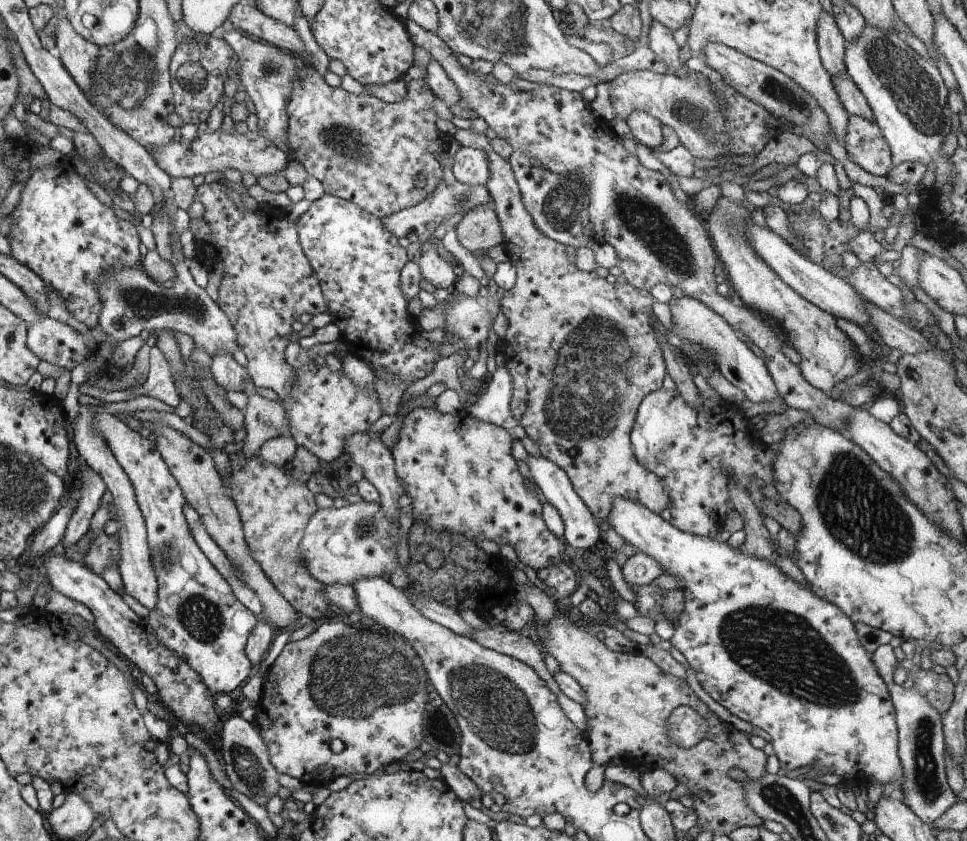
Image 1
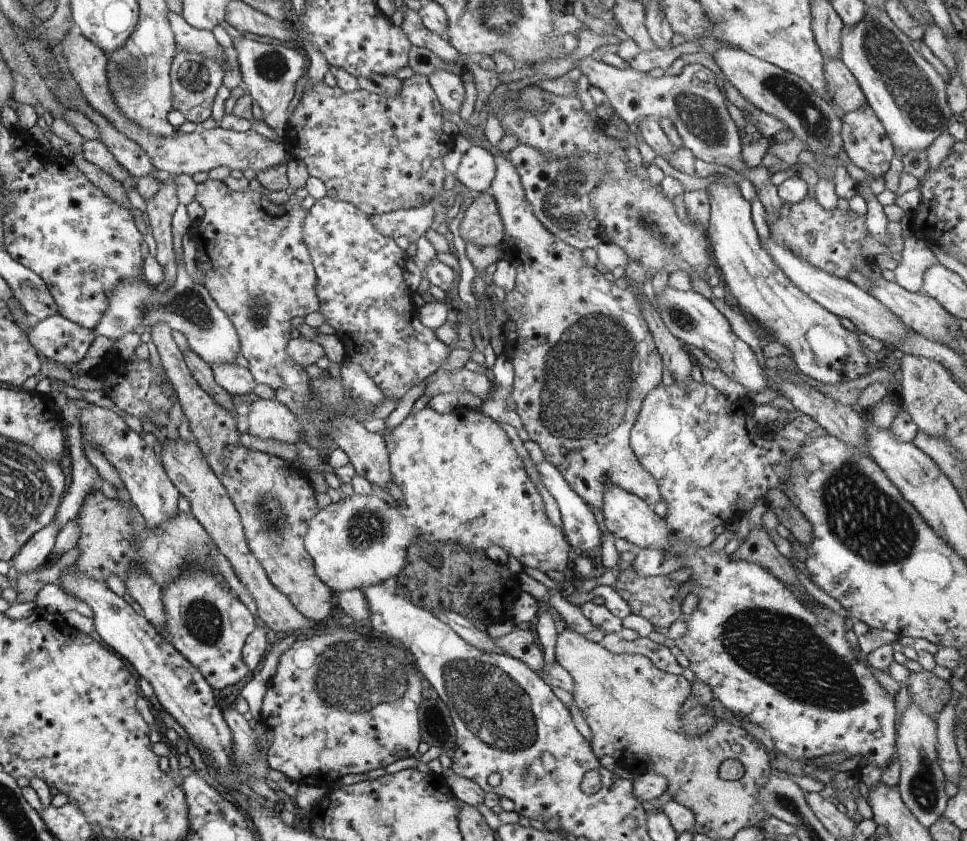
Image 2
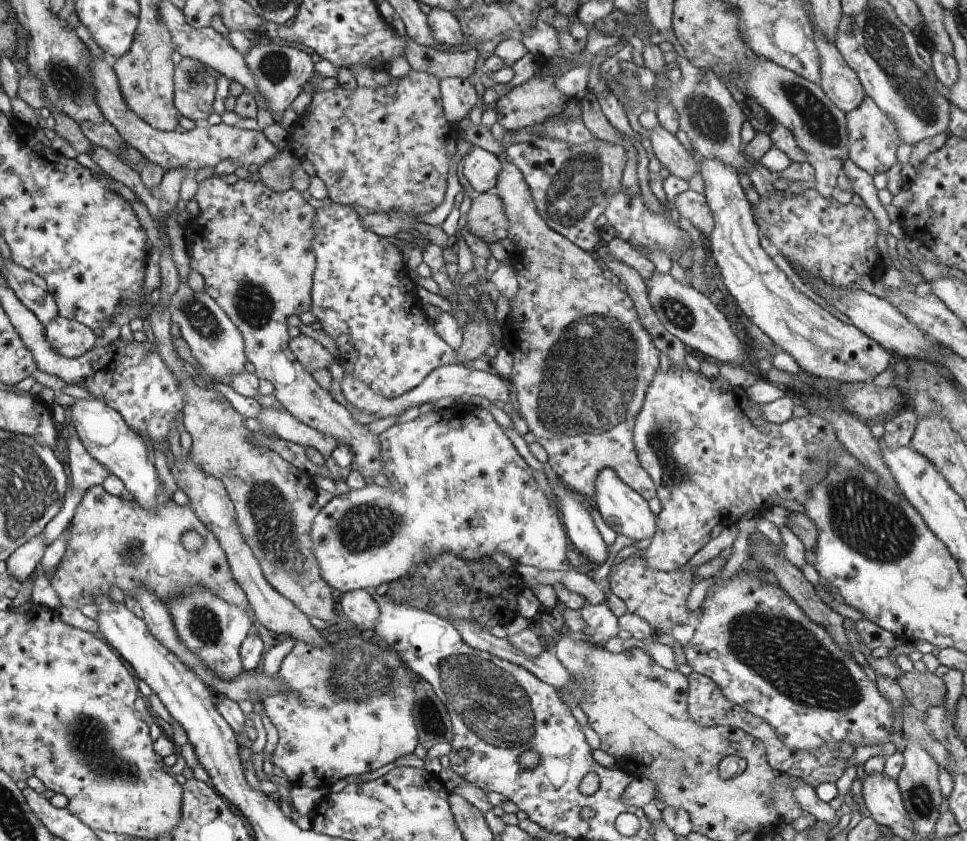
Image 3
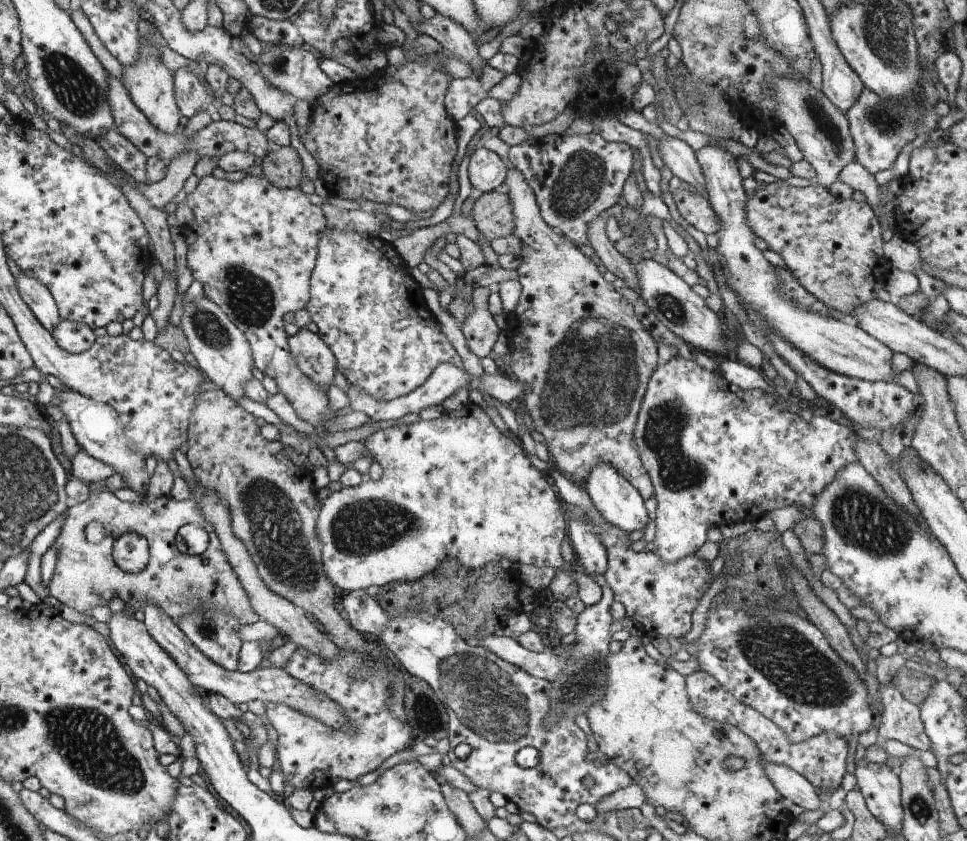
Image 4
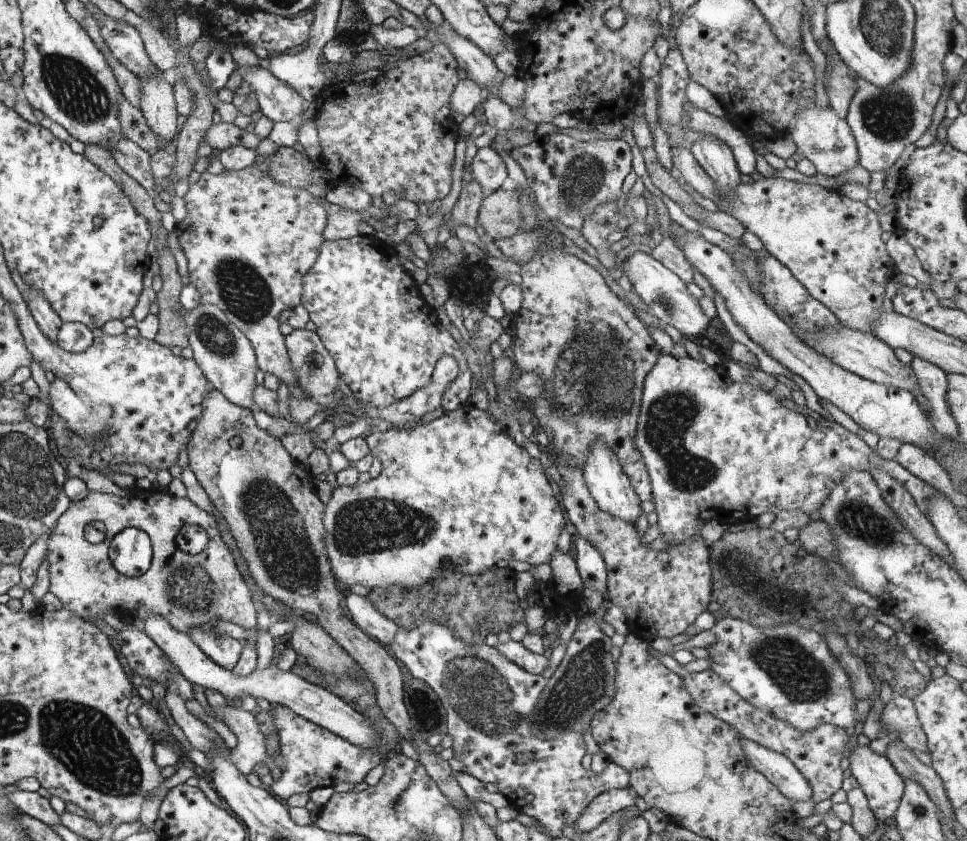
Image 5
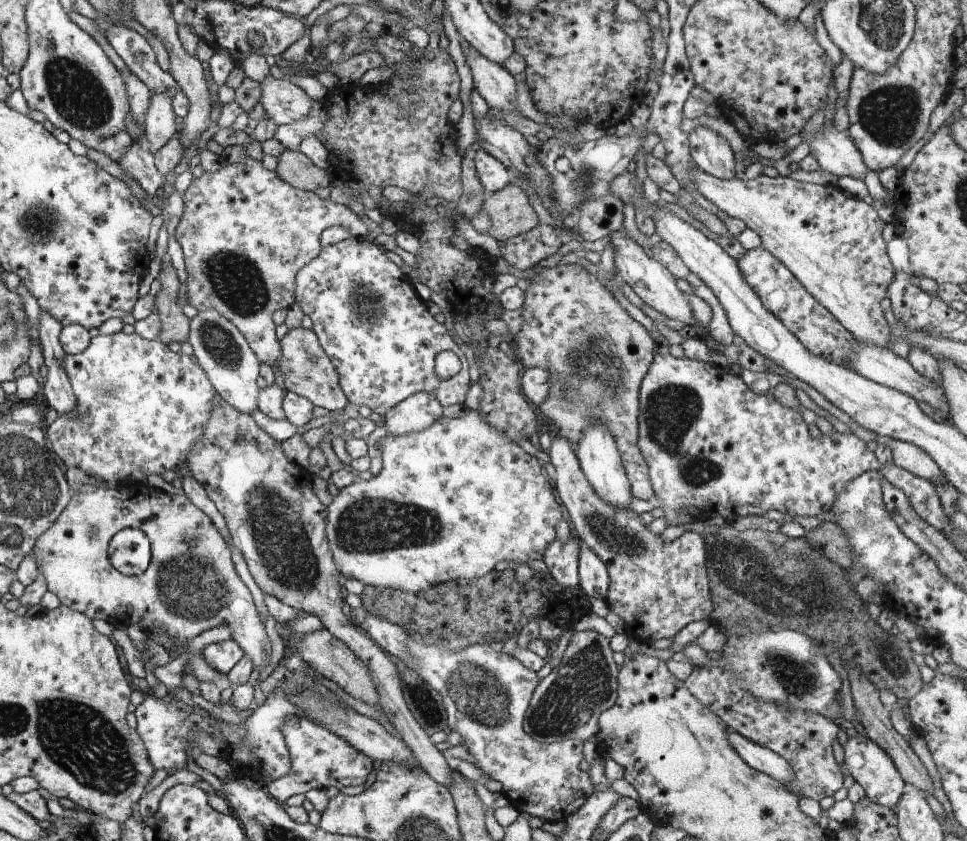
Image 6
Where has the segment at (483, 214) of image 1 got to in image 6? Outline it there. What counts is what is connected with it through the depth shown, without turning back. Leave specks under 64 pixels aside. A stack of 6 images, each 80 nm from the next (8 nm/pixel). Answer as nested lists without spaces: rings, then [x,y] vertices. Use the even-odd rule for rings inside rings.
[[[512,184],[495,191],[484,200],[482,210],[492,222],[488,235],[498,242],[504,242],[539,226],[538,216],[530,206],[526,192]]]

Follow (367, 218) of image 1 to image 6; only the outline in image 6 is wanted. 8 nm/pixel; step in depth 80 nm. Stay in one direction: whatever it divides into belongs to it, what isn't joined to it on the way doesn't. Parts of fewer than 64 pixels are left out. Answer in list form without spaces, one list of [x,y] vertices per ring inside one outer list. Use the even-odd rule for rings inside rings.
[[[351,237],[322,247],[318,256],[296,276],[296,302],[312,320],[313,332],[338,372],[340,387],[350,403],[368,406],[373,412],[384,415],[398,402],[423,391],[434,392],[442,407],[464,404],[471,381],[462,348],[445,326],[428,312],[426,302],[418,297],[410,278],[373,240]],[[443,351],[454,352],[461,363],[461,373],[449,380],[438,378],[435,372],[435,360]]]

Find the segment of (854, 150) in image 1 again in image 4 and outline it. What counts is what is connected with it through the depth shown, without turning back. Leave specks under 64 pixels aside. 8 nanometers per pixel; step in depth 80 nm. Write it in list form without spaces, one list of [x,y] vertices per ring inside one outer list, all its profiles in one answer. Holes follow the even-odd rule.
[[[864,88],[858,100],[846,111],[849,129],[855,144],[855,160],[873,175],[892,168],[896,157],[908,144],[917,137],[915,123],[923,116],[923,108],[914,99],[911,108],[881,101],[881,98],[870,89]]]

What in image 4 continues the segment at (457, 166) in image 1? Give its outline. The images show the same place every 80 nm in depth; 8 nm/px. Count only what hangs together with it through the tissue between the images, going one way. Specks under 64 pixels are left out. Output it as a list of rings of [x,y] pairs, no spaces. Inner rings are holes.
[[[481,147],[477,148],[471,157],[468,167],[469,180],[480,192],[489,193],[505,182],[509,170],[498,154]]]

